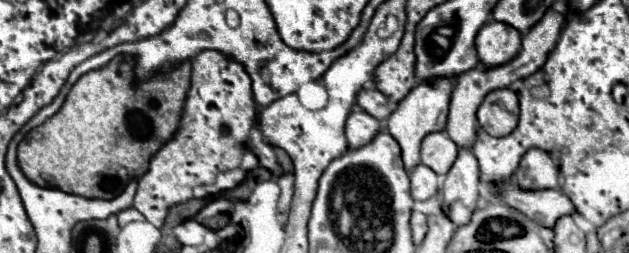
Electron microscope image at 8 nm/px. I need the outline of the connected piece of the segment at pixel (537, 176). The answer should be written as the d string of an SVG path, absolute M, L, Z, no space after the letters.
M530 148L514 174L514 182L522 188L558 188L558 166L552 156L540 148Z

